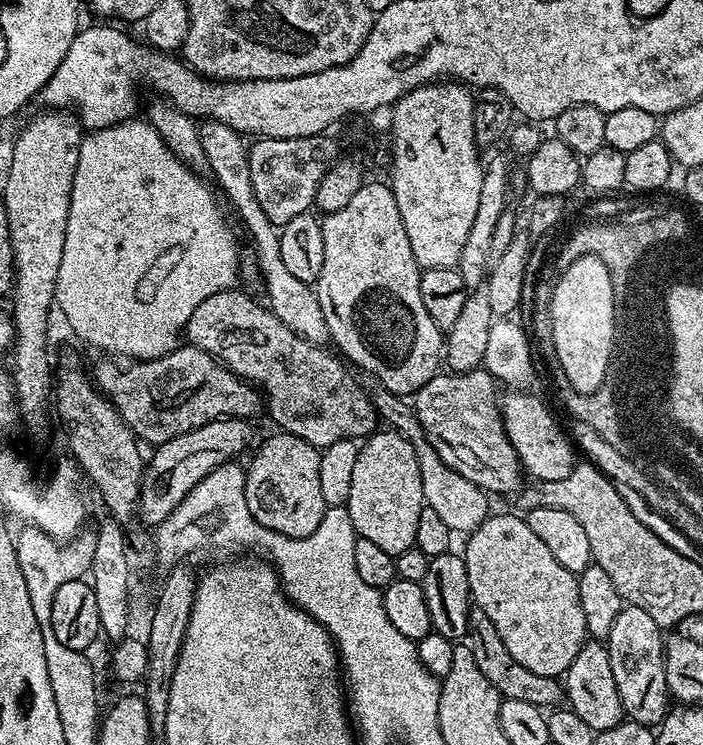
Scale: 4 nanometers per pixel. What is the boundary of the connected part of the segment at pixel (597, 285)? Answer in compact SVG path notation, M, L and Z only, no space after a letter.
M583 256L571 261L568 268L559 273L556 283L551 288L550 315L553 326L554 346L557 348L560 372L565 376L567 387L589 395L596 392L609 378L608 367L613 358L613 345L616 342L614 291L610 282L610 273L606 260L597 256Z

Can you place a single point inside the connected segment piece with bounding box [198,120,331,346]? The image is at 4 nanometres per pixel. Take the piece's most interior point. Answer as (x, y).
(293, 302)

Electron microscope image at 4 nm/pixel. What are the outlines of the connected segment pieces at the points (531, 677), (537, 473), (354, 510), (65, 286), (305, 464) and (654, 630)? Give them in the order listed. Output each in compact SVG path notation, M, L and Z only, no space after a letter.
M475 606L469 607L466 643L474 654L474 662L478 662L478 670L482 670L483 676L489 680L490 686L494 686L494 690L498 690L501 698L505 700L515 698L521 702L530 702L545 710L561 703L561 681L554 676L534 674L530 670L526 670L526 666L518 663L506 650L502 638L498 638L498 630L494 630L490 618L486 618L486 610Z
M512 390L507 394L508 397L503 397L502 403L500 404L500 414L504 418L504 426L508 430L508 436L512 440L512 445L514 450L518 454L520 459L521 469L525 473L528 472L529 477L535 478L536 480L557 480L558 478L566 478L566 474L570 474L570 470L576 463L578 463L578 456L574 451L574 444L571 439L566 435L565 429L559 428L556 425L556 420L554 417L548 413L548 408L539 400L536 396L531 396L531 391L528 390Z
M377 430L359 445L360 453L354 461L354 475L350 481L350 498L347 510L357 537L369 540L378 545L386 554L397 556L410 550L416 542L418 534L418 514L425 508L422 494L422 474L418 470L418 456L414 454L414 446L406 442L395 430Z
M133 118L124 121L122 124L110 126L109 128L98 128L89 131L87 135L81 139L80 149L78 150L78 170L74 174L74 190L70 194L70 218L66 222L66 247L62 250L62 266L58 266L58 282L56 283L56 299L54 301L55 307L57 309L61 308L61 310L64 311L64 320L72 327L72 332L78 339L89 340L94 347L101 348L101 350L104 351L101 353L104 354L115 354L117 357L132 356L128 358L131 358L133 361L157 360L159 356L170 354L175 348L181 347L182 333L184 327L190 322L190 314L194 314L194 310L198 310L198 306L202 306L202 302L206 302L206 298L210 298L210 294L225 292L226 289L233 287L233 285L237 283L236 271L240 268L240 248L236 245L236 236L232 233L232 228L228 225L228 220L224 217L224 212L220 209L220 204L216 201L215 194L208 189L208 182L209 181L205 179L205 177L198 176L196 173L191 172L191 170L189 170L170 149L168 149L164 139L160 137L160 132L154 130L147 119Z
M289 432L273 433L269 440L261 442L260 449L258 444L256 457L246 464L244 501L262 526L290 538L306 538L306 534L318 530L326 507L318 478L321 449Z
M633 604L621 608L614 627L606 641L610 654L610 670L614 670L614 682L618 686L618 698L622 698L622 710L627 719L658 726L670 707L668 683L666 682L666 640L661 628L642 610Z

